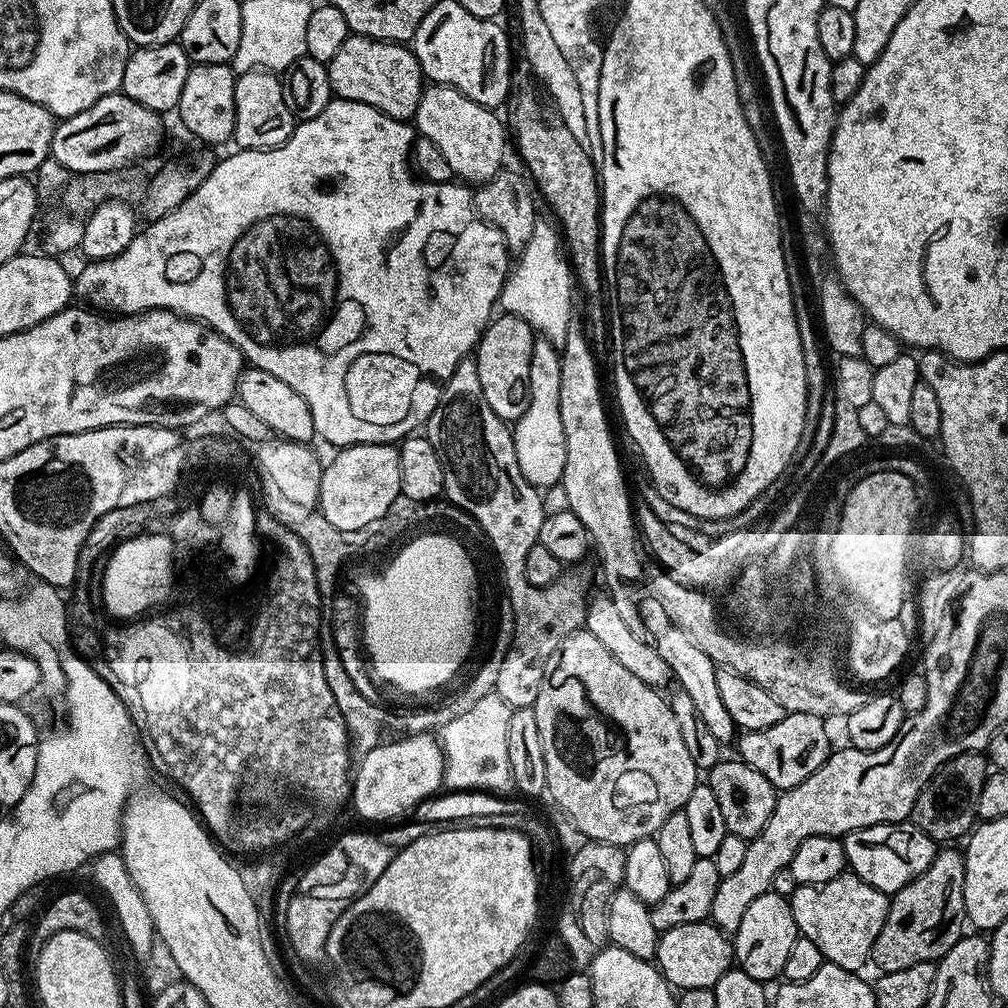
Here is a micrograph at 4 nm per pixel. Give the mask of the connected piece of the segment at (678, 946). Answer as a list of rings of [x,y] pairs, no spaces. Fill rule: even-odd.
[[[708,920],[690,922],[686,926],[674,926],[660,933],[654,963],[673,989],[715,989],[718,978],[726,974],[734,964],[734,944],[720,928]]]

